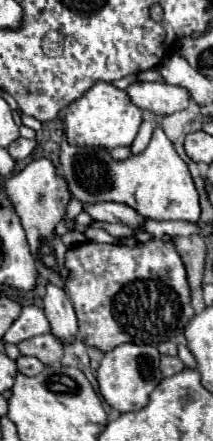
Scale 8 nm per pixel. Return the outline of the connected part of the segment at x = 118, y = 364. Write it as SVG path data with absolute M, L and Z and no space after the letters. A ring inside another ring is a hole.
M121 344L115 350L107 352L101 360L101 366L97 370L97 382L99 392L105 398L105 402L119 410L119 412L133 412L141 410L147 404L149 394L157 388L157 384L163 380L163 374L159 370L159 350L143 344Z

